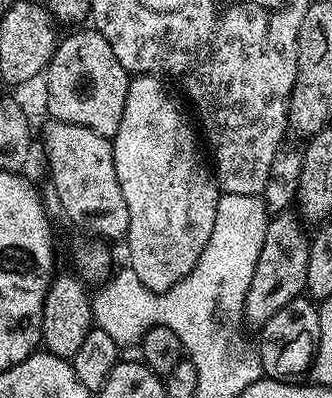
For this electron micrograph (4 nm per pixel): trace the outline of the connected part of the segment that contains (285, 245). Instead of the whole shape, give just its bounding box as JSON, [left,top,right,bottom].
[244,210,309,328]

